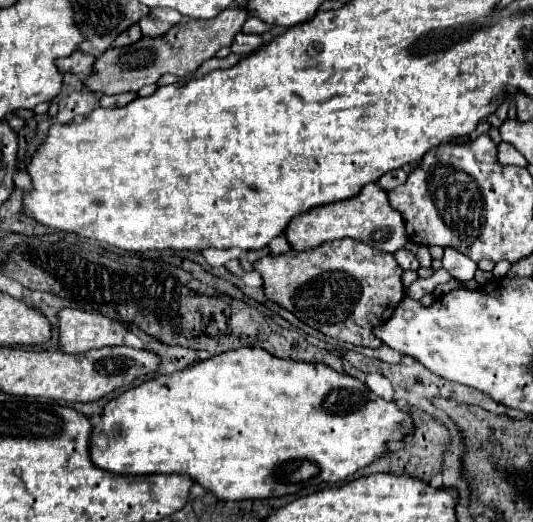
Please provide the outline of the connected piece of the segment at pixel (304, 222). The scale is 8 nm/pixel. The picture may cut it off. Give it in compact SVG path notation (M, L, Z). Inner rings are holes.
M370 183L368 187L364 187L360 191L360 195L356 195L352 199L344 199L344 201L338 201L332 205L322 205L320 209L312 209L312 213L294 217L286 229L286 239L294 251L310 251L326 241L334 241L334 239L342 239L342 237L362 241L362 243L372 245L374 249L382 249L386 253L396 253L408 241L404 219L390 205L388 193L376 183Z

